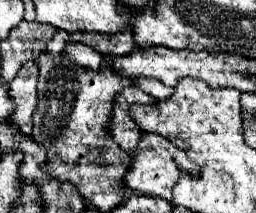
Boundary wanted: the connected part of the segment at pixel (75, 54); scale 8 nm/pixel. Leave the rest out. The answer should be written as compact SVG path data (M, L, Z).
M74 42L68 44L64 56L68 60L76 60L76 64L80 64L84 68L100 68L100 60L102 60L102 56L96 54L94 48L90 48L86 44L74 44Z

